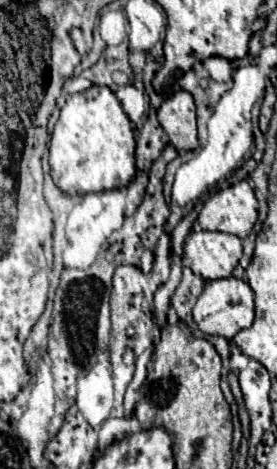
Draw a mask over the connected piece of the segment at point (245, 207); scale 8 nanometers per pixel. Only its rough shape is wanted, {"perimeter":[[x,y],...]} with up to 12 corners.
{"perimeter":[[248,182],[216,192],[198,216],[202,230],[246,238],[258,220]]}

